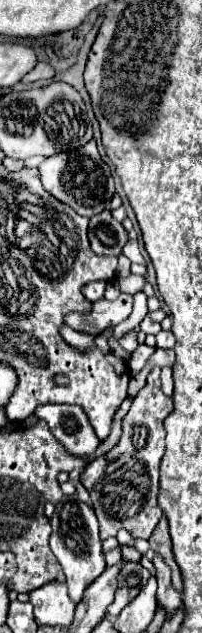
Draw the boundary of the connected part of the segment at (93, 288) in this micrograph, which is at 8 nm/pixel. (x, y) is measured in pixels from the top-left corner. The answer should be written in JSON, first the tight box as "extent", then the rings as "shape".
{"extent":[82,281,106,303],"shape":[[[92,281],[92,283],[88,283],[88,285],[82,287],[82,293],[86,295],[88,301],[94,303],[94,301],[98,301],[98,299],[104,297],[104,287],[106,287],[104,281]]]}

